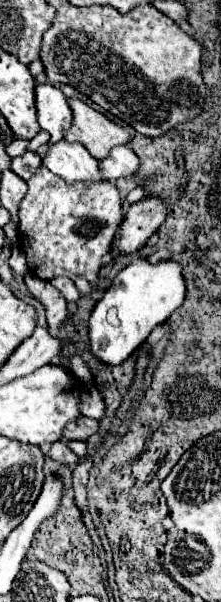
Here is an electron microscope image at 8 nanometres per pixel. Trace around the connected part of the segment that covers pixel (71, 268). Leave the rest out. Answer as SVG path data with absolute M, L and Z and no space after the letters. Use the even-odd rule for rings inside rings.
M40 165L34 177L30 177L26 183L28 193L20 203L20 249L26 255L30 273L44 281L64 275L74 281L80 295L90 295L98 283L100 261L110 251L112 237L122 223L122 203L116 185L110 181L86 181L68 185L64 179L50 173L44 165Z

